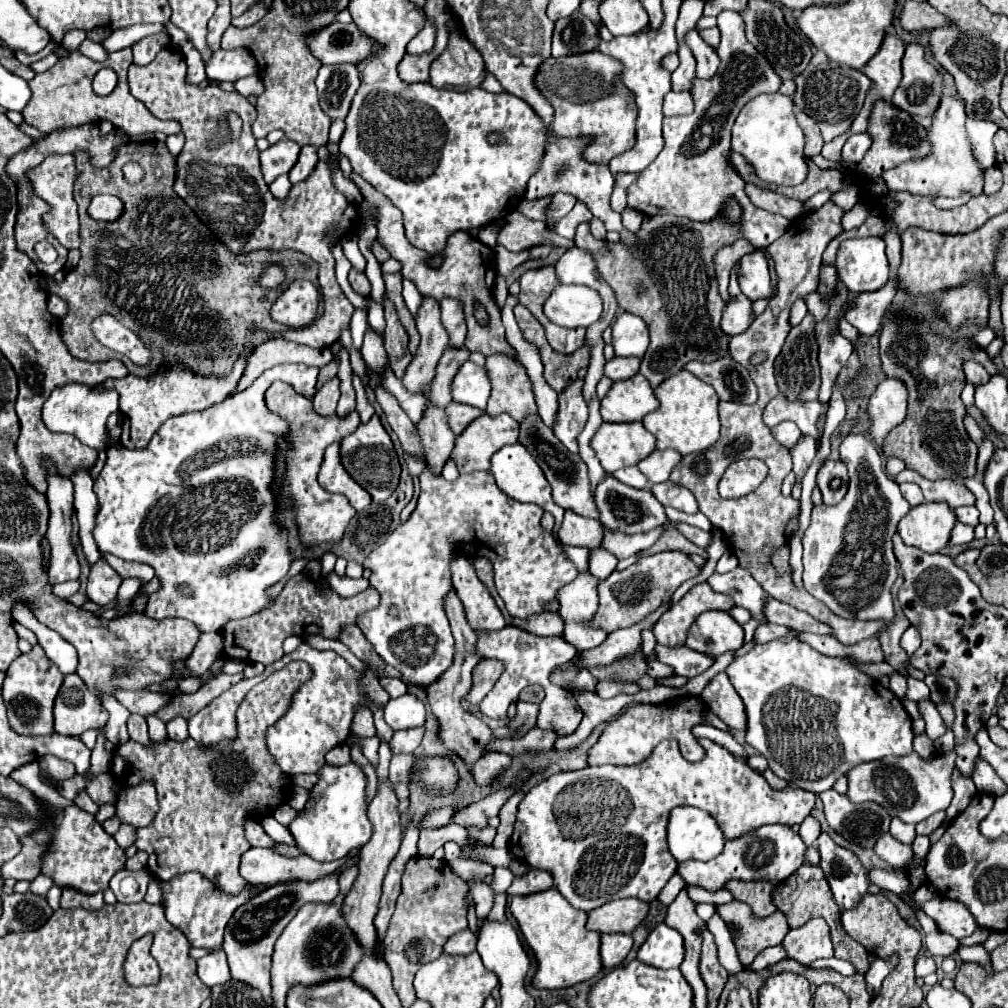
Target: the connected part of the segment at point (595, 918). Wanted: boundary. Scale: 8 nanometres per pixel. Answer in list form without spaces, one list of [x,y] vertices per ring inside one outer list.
[[[640,899],[610,901],[588,913],[586,929],[598,933],[632,933],[648,913],[648,903]]]

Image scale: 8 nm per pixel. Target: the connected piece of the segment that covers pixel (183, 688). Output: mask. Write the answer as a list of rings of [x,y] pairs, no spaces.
[[[192,677],[180,681],[178,688],[181,693],[192,694],[197,692],[202,687],[202,681],[200,678]]]

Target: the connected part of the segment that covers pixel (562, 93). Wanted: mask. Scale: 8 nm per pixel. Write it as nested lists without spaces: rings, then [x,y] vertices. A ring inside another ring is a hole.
[[[598,51],[578,53],[570,57],[548,57],[534,77],[536,89],[554,107],[554,121],[550,125],[550,141],[562,137],[594,137],[594,143],[584,151],[584,159],[590,163],[609,164],[612,157],[628,151],[634,145],[634,121],[636,103],[634,97],[622,87],[618,73],[622,65]]]

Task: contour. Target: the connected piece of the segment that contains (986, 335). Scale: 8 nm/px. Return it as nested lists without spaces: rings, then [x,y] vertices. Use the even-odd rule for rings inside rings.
[[[986,327],[986,329],[980,329],[974,337],[972,337],[972,341],[976,343],[976,345],[980,345],[982,349],[986,349],[988,345],[990,345],[990,341],[994,339],[994,331],[990,329],[990,327]]]

